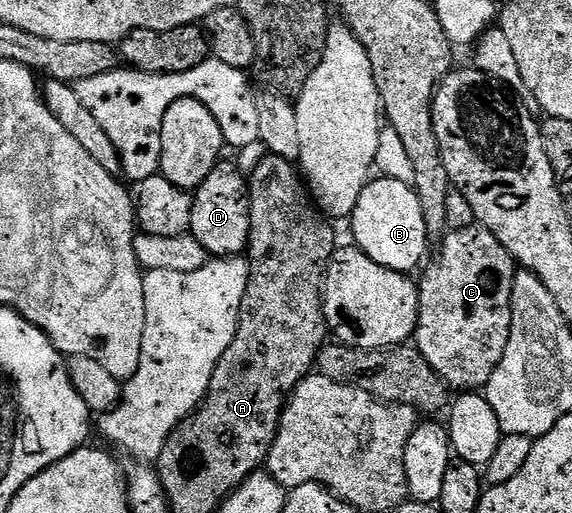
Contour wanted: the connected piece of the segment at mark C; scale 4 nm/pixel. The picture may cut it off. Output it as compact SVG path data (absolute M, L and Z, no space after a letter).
M479 223L468 229L451 230L444 239L440 254L427 262L428 270L418 281L420 318L414 348L434 367L449 390L480 391L487 386L498 363L502 363L506 351L518 266L510 251Z

